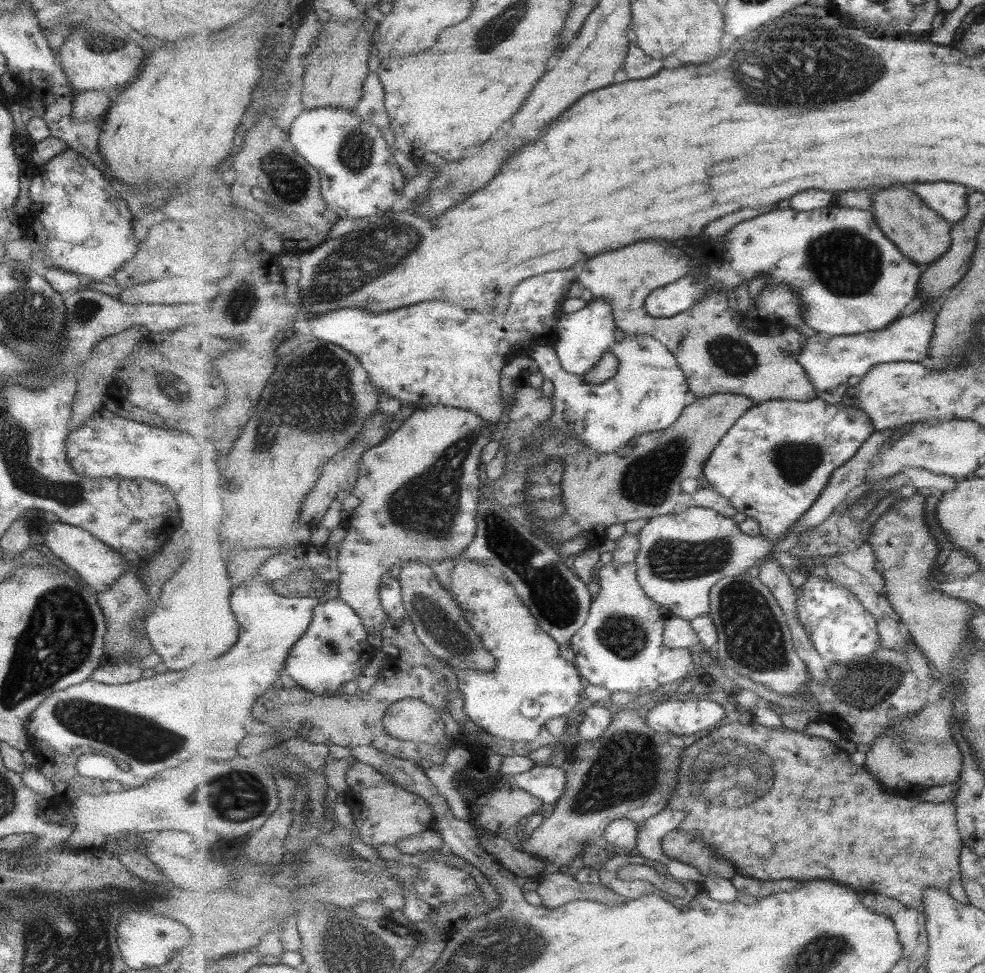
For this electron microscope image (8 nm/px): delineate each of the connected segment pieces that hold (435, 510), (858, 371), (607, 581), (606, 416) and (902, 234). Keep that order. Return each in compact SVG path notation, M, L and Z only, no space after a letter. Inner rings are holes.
M443 404L422 406L415 409L389 440L370 448L360 457L358 483L351 491L359 498L360 504L355 508L356 519L347 525L347 535L340 542L338 560L341 570L340 597L357 610L369 635L382 635L385 630L388 614L381 603L380 591L383 576L389 574L391 568L401 569L407 561L421 561L428 565L431 561L461 556L476 538L481 496L481 455L484 448L498 438L503 426L504 422L499 422L493 430L478 412L469 409Z
M942 299L930 300L919 309L911 308L897 321L879 331L865 332L861 335L830 336L817 333L806 340L798 354L791 353L808 372L816 388L816 396L829 404L839 404L848 391L849 376L865 376L879 363L928 362L931 356L931 343L935 334L936 316Z
M612 560L599 572L597 596L593 598L589 618L586 624L570 640L570 646L575 654L574 664L587 683L602 686L611 693L625 692L633 696L649 694L665 684L675 680L683 680L693 666L693 654L689 648L669 648L664 645L664 627L667 620L661 614L661 605L645 593L637 575L637 566L621 565Z
M638 334L637 336L626 336L622 343L615 343L609 351L619 359L619 368L617 374L603 384L587 384L584 377L566 371L558 358L558 354L553 346L536 346L532 349L530 357L536 360L540 366L540 372L544 377L551 380L554 385L552 403L554 411L548 426L556 428L563 432L572 432L578 436L593 453L611 454L617 452L626 446L632 438L645 434L646 432L655 432L668 430L680 419L681 413L687 407L688 380L680 367L677 358L661 341L648 334Z
M889 188L874 190L873 216L884 233L896 243L900 251L925 267L941 258L952 246L952 223L941 217L913 190Z

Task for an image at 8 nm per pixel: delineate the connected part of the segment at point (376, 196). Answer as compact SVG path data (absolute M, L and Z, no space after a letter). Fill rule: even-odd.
M315 108L303 110L291 124L289 142L320 172L328 207L341 218L363 219L391 206L403 194L405 176L389 150L379 126L363 122L354 110Z

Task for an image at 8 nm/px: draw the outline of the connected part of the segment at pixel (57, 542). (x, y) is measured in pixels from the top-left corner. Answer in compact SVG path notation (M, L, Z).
M56 521L49 523L47 532L43 536L43 546L51 552L55 558L58 558L67 567L70 573L78 579L83 586L88 585L89 588L98 593L109 590L109 586L115 582L117 576L121 576L129 565L123 561L121 555L111 552L108 546L105 546L100 540L91 536L86 530L69 526L69 524Z

